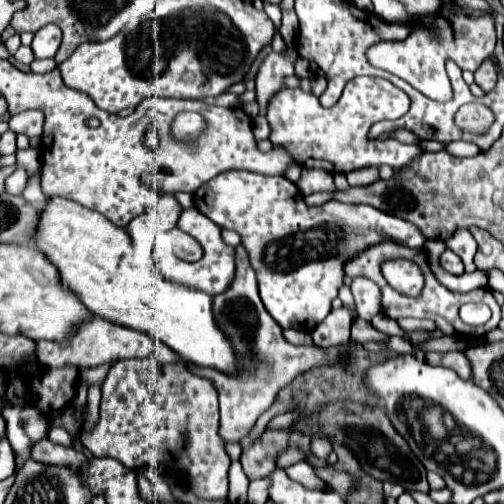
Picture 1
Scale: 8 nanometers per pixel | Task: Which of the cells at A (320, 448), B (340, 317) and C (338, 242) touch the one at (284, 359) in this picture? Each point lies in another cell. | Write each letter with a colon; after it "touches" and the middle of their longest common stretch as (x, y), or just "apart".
A: apart
B: touches (330, 346)
C: touches (258, 288)

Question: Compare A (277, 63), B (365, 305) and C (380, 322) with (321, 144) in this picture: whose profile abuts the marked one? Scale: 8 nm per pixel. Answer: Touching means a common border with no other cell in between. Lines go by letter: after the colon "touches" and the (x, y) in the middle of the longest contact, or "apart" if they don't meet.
A: touches (272, 98)
B: apart
C: apart

